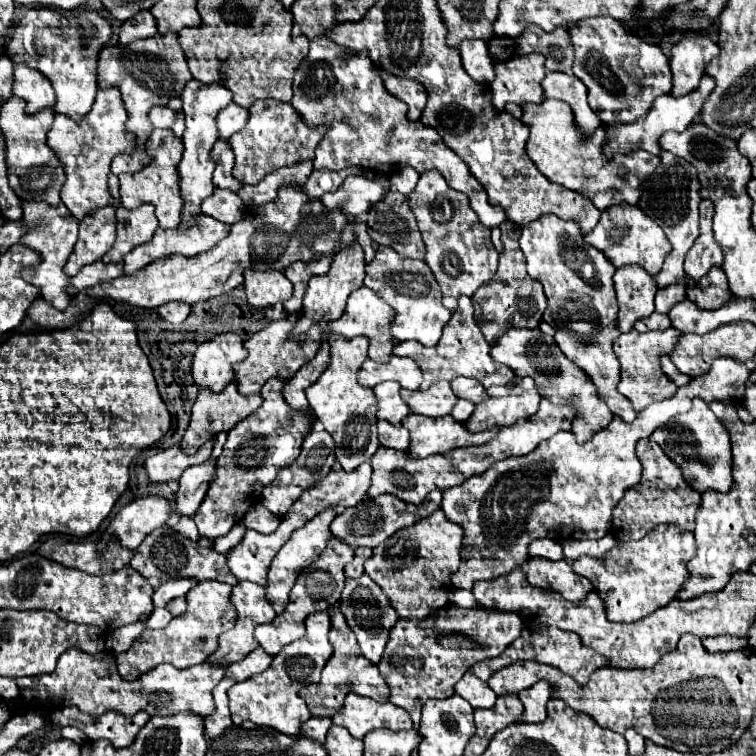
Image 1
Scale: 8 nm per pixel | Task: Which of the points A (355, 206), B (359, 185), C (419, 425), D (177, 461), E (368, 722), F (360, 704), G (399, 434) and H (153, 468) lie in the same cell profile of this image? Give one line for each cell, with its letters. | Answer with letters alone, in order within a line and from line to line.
A B
C
D H
E F
G

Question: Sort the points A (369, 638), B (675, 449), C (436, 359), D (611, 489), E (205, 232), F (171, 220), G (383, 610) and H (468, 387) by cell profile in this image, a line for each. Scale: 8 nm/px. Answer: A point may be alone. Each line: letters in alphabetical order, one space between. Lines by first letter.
A G
B
C
D
E
F
H

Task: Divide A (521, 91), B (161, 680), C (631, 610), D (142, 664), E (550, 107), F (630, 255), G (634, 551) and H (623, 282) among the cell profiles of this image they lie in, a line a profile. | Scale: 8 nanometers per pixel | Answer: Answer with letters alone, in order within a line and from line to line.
A
B
C G
D
E
F
H

